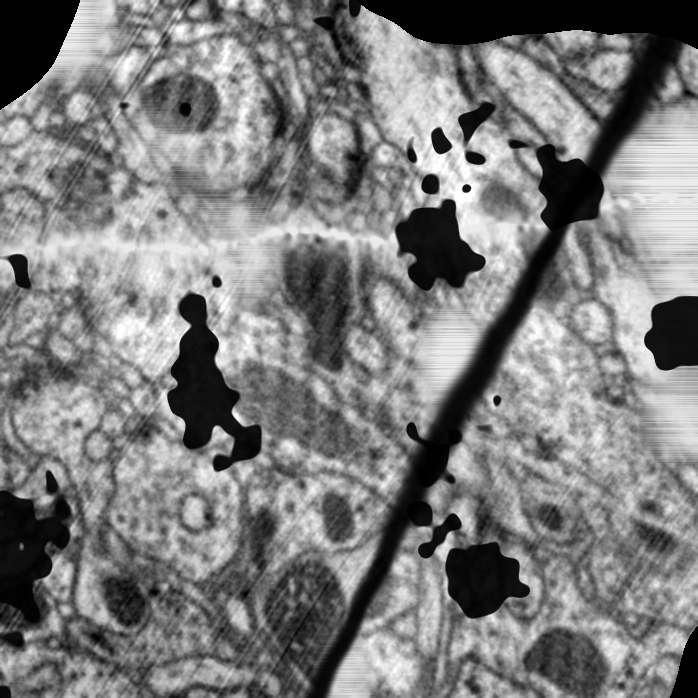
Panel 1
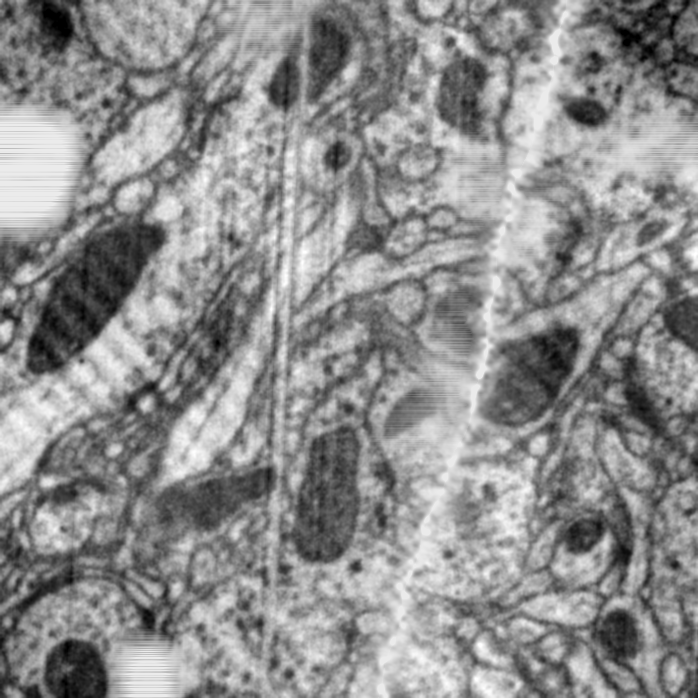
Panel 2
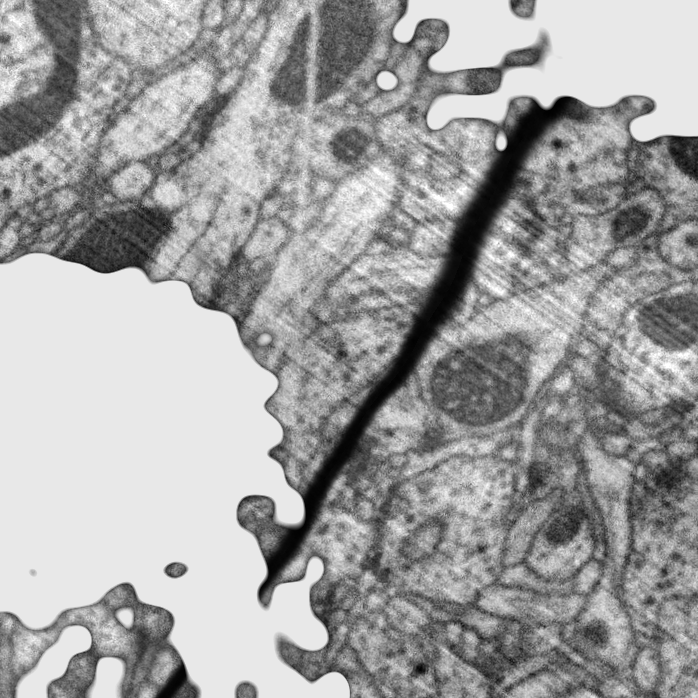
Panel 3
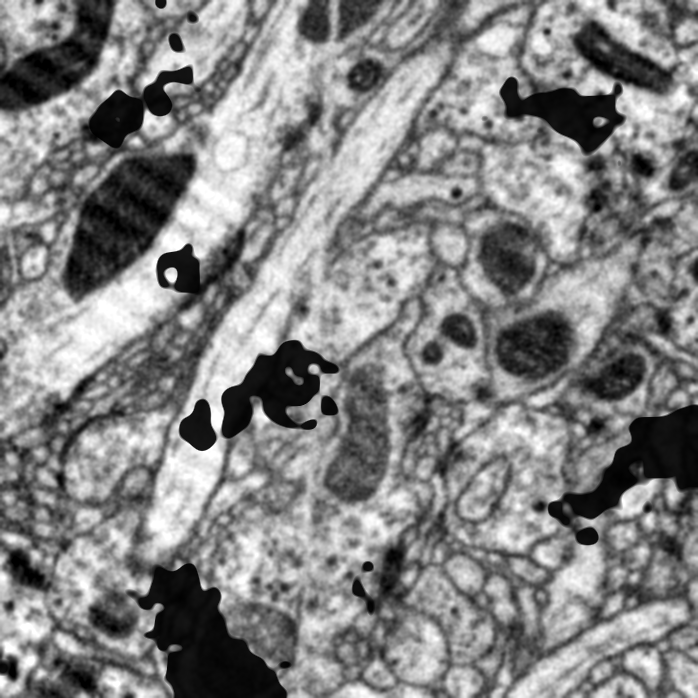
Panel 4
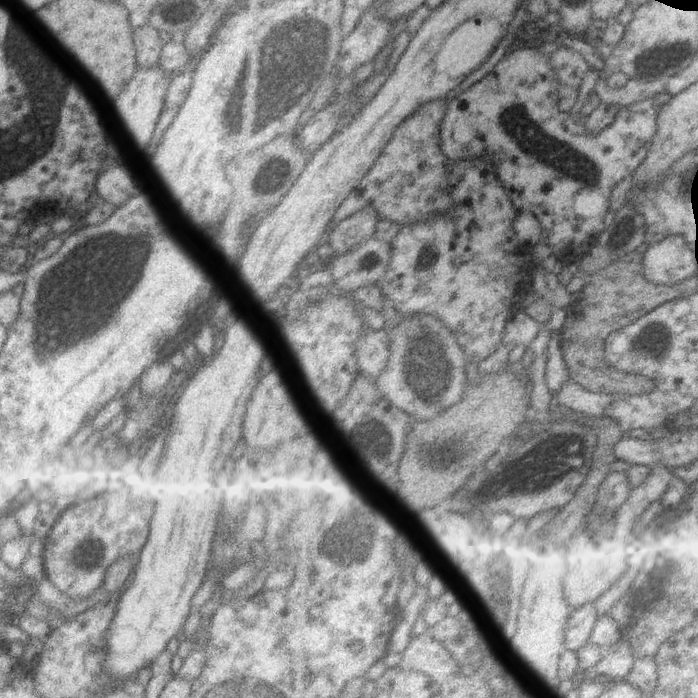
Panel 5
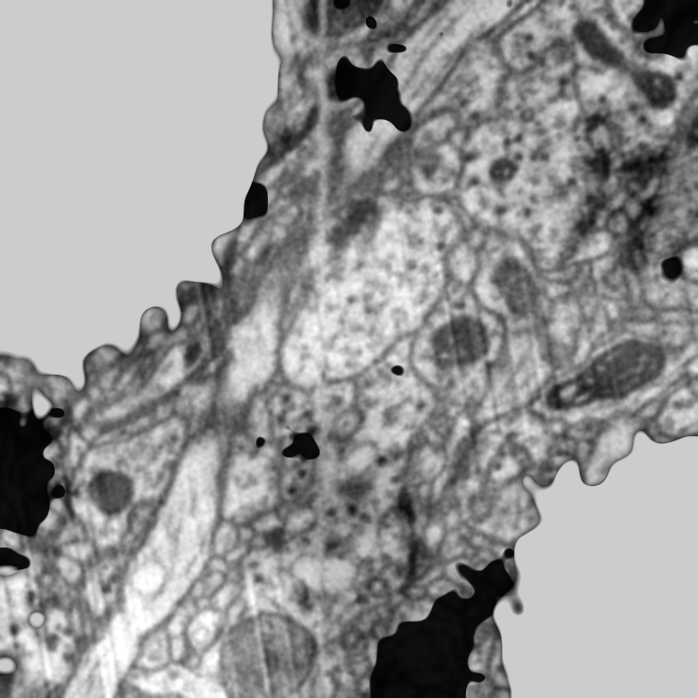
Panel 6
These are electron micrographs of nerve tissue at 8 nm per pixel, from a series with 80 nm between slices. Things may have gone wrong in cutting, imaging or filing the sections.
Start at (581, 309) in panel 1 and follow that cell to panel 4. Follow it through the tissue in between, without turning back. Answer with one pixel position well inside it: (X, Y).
(157, 121)

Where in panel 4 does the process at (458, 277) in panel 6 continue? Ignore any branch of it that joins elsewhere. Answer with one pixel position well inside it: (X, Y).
(450, 242)

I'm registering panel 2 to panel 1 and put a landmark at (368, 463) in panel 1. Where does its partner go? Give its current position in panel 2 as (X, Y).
(349, 410)

